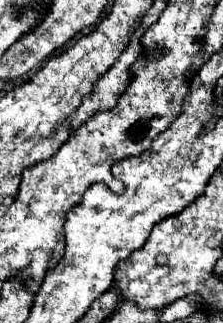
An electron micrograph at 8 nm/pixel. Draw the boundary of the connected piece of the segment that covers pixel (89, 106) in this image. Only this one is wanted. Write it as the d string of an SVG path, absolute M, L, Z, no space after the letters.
M143 29L131 37L131 45L123 51L123 57L95 83L95 93L83 101L79 107L79 113L75 113L75 127L79 129L91 115L103 109L111 109L111 105L117 103L119 93L123 93L129 77L129 67L135 63L135 57L139 57L139 37L143 35Z

